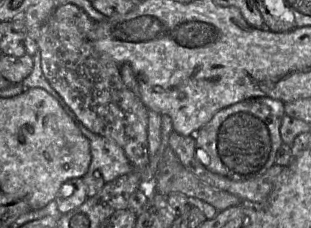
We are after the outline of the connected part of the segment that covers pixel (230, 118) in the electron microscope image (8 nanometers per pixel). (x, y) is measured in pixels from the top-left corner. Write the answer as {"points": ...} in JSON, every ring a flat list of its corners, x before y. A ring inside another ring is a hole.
{"points":[[268,97,251,98,217,112,196,134,199,161,212,173,235,181,262,176,276,161,283,141,280,127,285,103]]}

